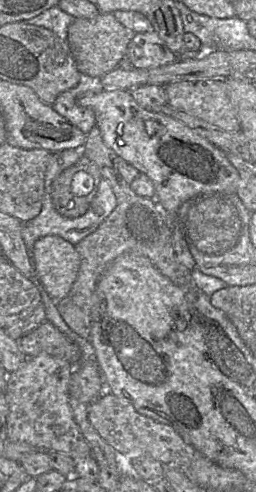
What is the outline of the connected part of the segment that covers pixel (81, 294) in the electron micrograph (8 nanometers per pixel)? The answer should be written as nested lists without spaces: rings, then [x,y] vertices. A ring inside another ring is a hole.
[[[95,126],[87,135],[82,148],[83,156],[94,162],[107,179],[115,194],[117,205],[98,228],[75,248],[80,256],[80,268],[69,294],[58,302],[58,312],[67,326],[78,336],[89,339],[91,330],[91,309],[97,283],[110,263],[124,253],[135,253],[147,257],[152,264],[172,283],[185,286],[191,282],[191,272],[177,260],[173,248],[173,221],[167,212],[161,212],[156,197],[145,198],[136,195],[118,172],[118,157],[104,143],[100,130]]]

